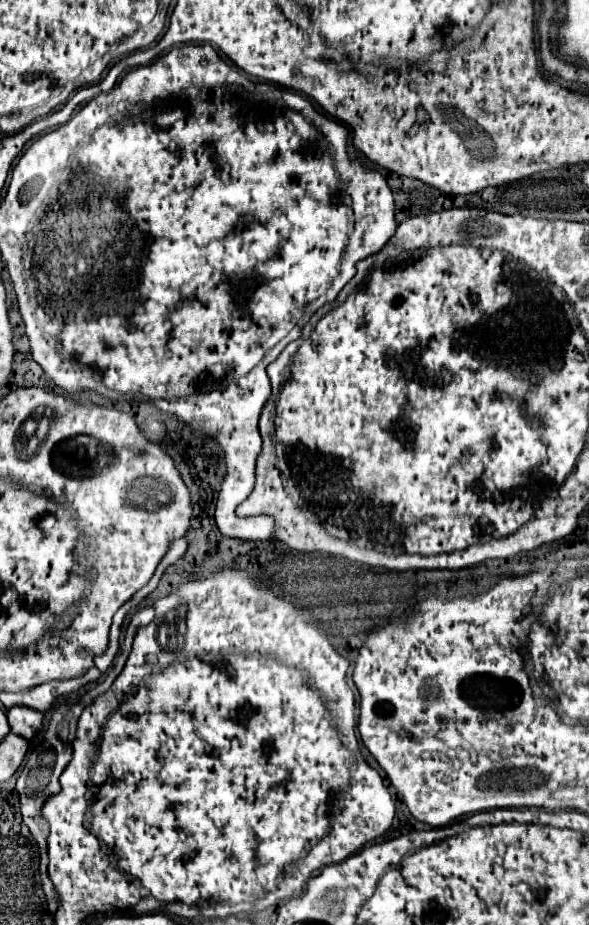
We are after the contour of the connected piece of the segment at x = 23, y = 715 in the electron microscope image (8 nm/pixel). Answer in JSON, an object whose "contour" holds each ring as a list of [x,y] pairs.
{"contour":[[[13,706],[7,710],[9,726],[13,732],[17,732],[23,738],[33,738],[43,724],[43,714],[29,708],[29,706]]]}

